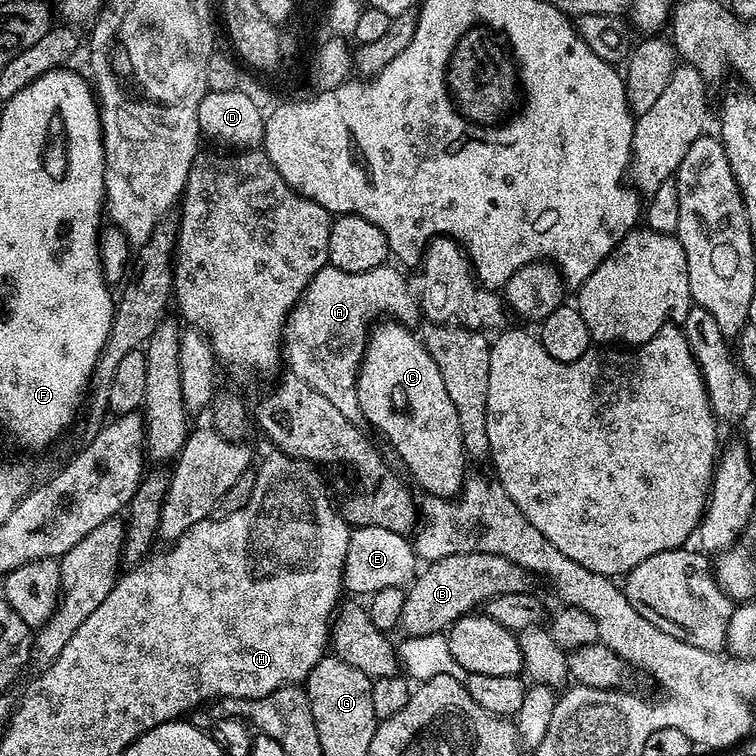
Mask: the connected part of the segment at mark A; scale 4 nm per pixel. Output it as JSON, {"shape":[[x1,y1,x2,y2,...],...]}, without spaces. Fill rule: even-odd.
{"shape":[[385,266,374,270,362,270,358,274,350,274,346,270,334,267,323,268,314,274,314,278,304,288,300,300,293,305,284,323,282,337,282,356,289,364,291,375,302,378,318,394,323,394,337,410,342,410,352,424,360,424,362,417,358,398,356,397,356,373,360,370,360,359,368,343,368,333,374,322,381,318,391,318,405,326,411,325,412,319,417,319,418,305,415,296,410,291,409,281,404,280,405,273,399,267]]}

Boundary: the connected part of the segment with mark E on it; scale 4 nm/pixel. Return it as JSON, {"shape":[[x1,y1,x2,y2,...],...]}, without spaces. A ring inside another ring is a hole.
{"shape":[[378,526,355,528,347,547,341,583,343,589,354,596,369,596,378,590,405,587,415,577,416,564,415,547,403,533]]}

